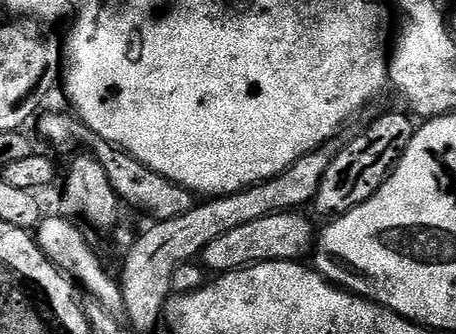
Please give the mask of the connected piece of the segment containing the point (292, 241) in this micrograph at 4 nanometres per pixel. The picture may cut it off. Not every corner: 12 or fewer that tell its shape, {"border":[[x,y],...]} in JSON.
{"border":[[298,209],[248,221],[201,253],[205,270],[309,256],[313,221]]}

